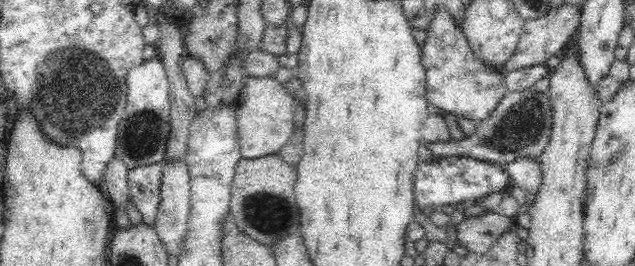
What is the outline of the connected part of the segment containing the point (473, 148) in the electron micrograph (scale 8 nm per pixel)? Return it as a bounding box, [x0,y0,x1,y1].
[424,88,551,165]

